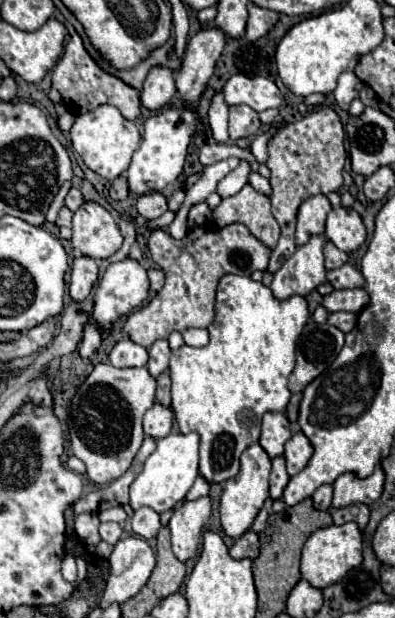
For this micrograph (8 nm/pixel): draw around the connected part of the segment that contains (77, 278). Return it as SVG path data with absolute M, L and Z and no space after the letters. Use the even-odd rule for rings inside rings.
M75 257L69 279L69 295L73 301L83 301L97 281L97 263L91 257Z

